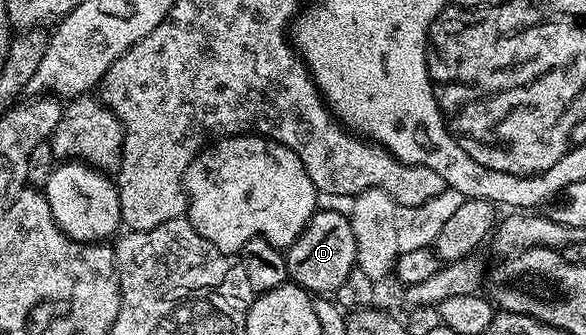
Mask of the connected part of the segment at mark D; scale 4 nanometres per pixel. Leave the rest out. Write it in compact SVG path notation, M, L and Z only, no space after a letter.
M315 209L310 217L310 223L300 232L300 236L291 246L285 247L286 276L295 286L309 290L314 296L334 296L337 289L348 279L348 274L358 265L356 256L356 236L352 232L349 217L337 212L328 212Z

